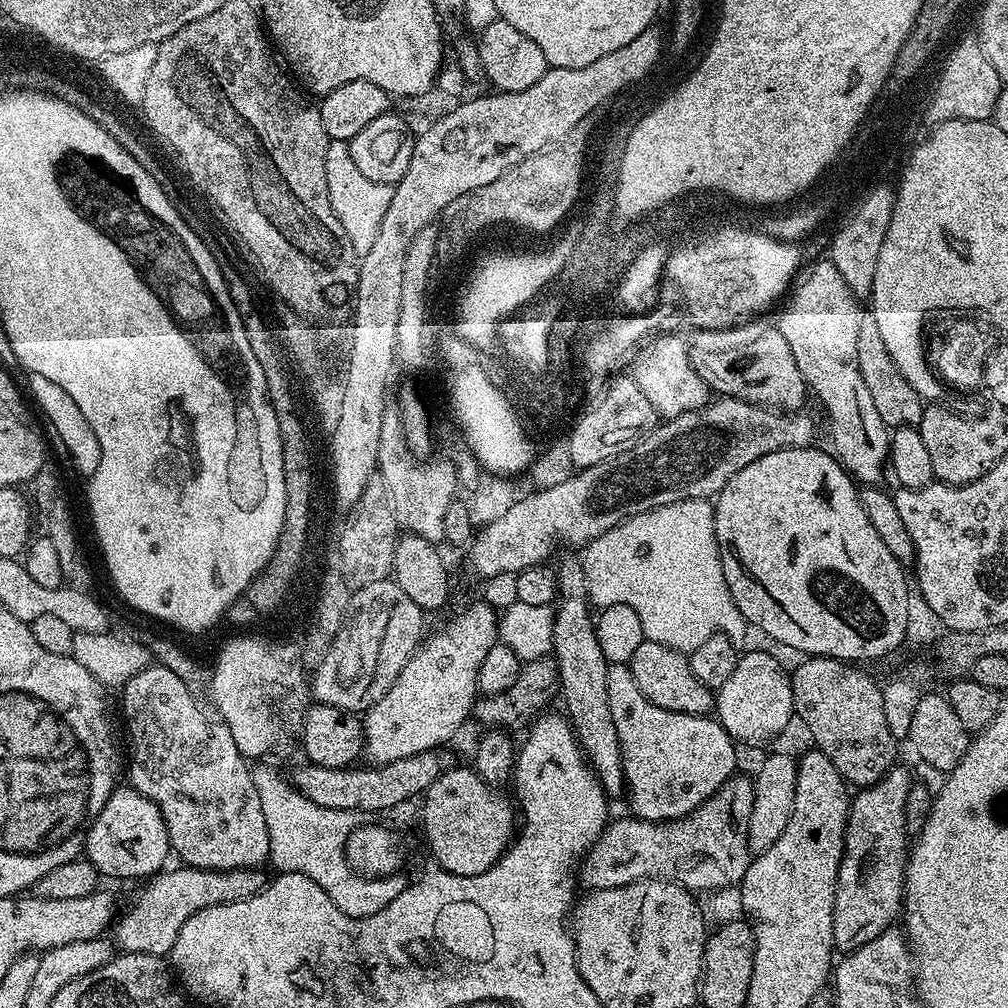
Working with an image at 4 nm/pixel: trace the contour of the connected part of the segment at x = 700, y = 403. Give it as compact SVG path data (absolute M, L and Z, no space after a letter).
M680 334L659 335L640 349L630 367L632 379L638 382L638 390L646 394L650 406L654 406L657 417L671 418L703 408L710 399L708 384L690 366L688 344Z

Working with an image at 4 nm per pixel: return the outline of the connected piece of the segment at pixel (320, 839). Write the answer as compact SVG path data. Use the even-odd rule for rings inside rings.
M252 768L252 781L258 786L258 798L262 798L262 814L266 814L266 830L270 834L269 861L274 865L275 871L297 872L306 874L350 918L366 918L378 914L406 886L400 874L378 877L372 879L361 876L347 862L344 853L347 839L356 828L362 824L361 813L354 810L330 810L326 806L318 806L310 802L310 798L292 787L291 779L287 775L275 772L272 768Z

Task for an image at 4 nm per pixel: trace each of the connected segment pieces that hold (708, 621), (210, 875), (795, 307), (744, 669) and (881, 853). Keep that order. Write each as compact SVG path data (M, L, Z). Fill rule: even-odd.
M711 499L670 502L670 506L658 506L622 522L614 530L606 530L606 534L598 534L594 542L585 544L582 549L589 601L597 609L619 604L630 606L642 621L644 638L676 652L690 654L698 650L698 646L702 646L702 642L715 632L729 636L737 646L743 645L746 621L726 586L714 530L715 513Z
M169 867L157 872L143 885L145 888L133 898L132 905L125 912L123 909L119 913L114 924L114 944L121 953L137 952L147 956L167 957L186 918L198 914L198 910L206 910L206 906L218 906L250 898L266 883L263 871L250 868L217 872L212 868L179 867Z
M824 258L812 268L812 273L801 279L791 293L792 305L780 316L778 327L782 338L790 342L790 351L794 353L794 362L798 362L798 370L808 385L811 395L817 396L828 411L828 424L832 427L832 444L834 455L861 485L872 486L880 476L880 467L888 464L888 441L890 429L882 422L874 401L870 399L870 390L866 390L866 382L862 382L862 374L858 370L858 326L862 309L859 308L858 298L846 286L842 274L833 266L831 259Z
M748 652L745 656L743 653L734 666L734 674L730 674L730 678L726 678L726 682L722 682L722 686L715 693L714 716L737 745L764 744L767 740L774 739L794 720L794 694L789 669L784 669L768 652Z
M892 767L878 783L859 789L848 805L844 857L836 879L832 923L832 943L844 954L874 942L878 934L897 923L902 912L904 870L910 851L906 794L910 794L914 777L900 767Z

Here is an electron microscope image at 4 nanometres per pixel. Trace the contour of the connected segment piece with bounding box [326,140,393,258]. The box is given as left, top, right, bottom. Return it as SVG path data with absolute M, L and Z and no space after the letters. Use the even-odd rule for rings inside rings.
M334 140L326 150L326 186L330 194L330 206L338 222L342 222L346 238L350 238L357 256L364 257L370 246L374 246L374 238L378 238L378 226L382 226L382 217L390 207L393 185L370 182L370 178L365 178L358 166L354 166L347 143Z

